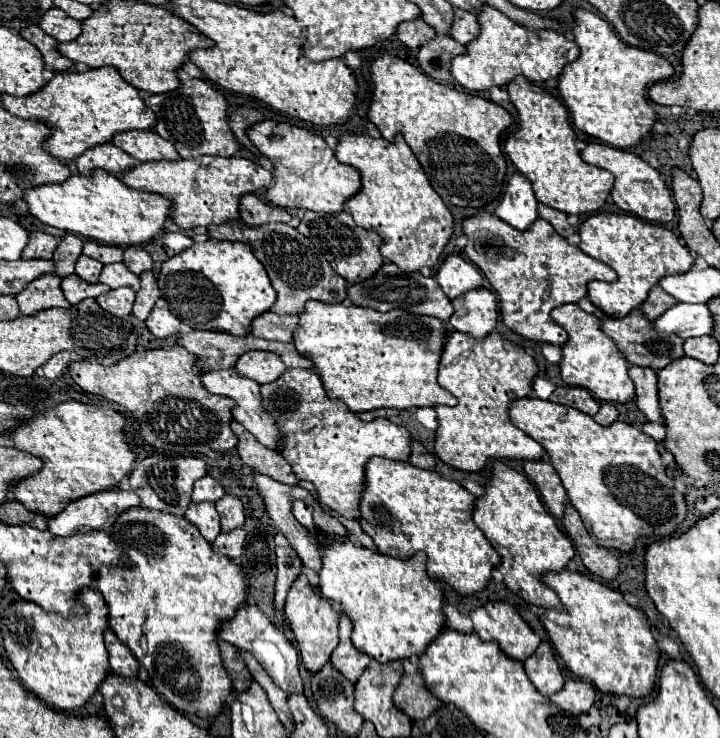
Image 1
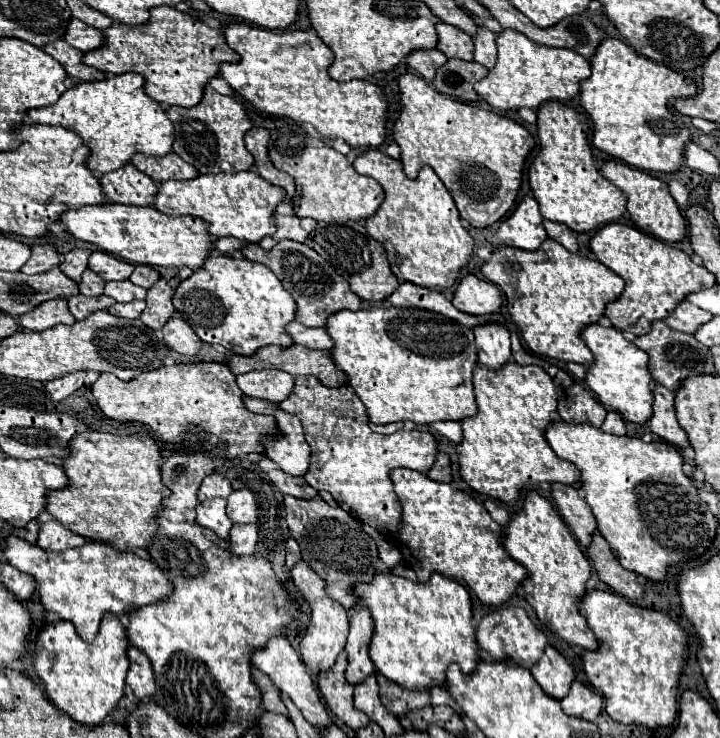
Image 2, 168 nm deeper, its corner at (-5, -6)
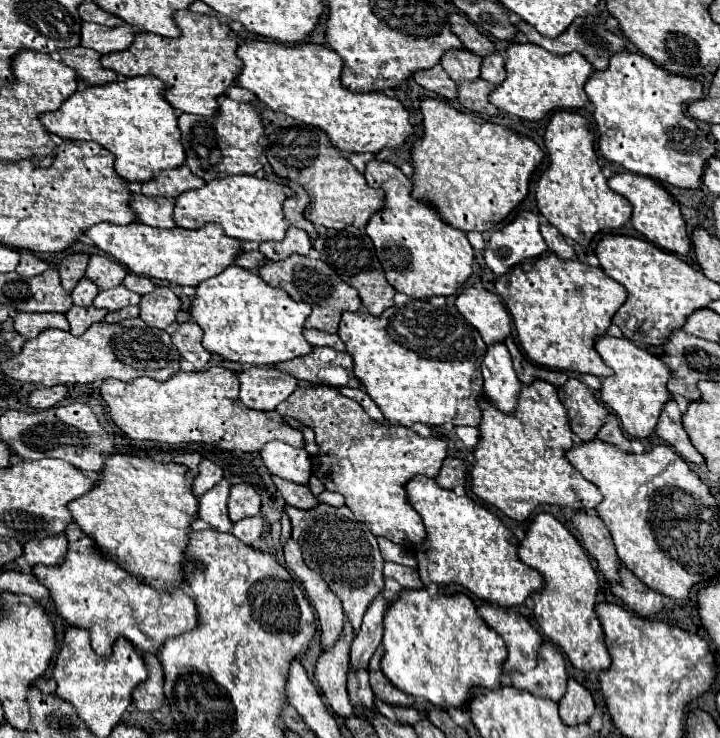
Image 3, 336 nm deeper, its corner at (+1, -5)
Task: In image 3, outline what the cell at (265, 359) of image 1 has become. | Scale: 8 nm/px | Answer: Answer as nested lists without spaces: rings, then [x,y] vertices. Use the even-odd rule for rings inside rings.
[[[246,368],[238,374],[240,380],[240,400],[244,406],[254,410],[274,410],[280,402],[284,402],[298,380],[280,372],[276,368]]]

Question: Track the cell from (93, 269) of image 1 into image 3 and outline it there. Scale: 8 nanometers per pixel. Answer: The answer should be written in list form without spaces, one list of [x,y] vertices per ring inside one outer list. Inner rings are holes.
[[[84,276],[84,278],[76,284],[76,288],[72,290],[74,304],[78,304],[78,306],[90,306],[92,300],[96,298],[96,294],[98,294],[98,286],[96,286],[92,280],[88,280],[86,276]]]

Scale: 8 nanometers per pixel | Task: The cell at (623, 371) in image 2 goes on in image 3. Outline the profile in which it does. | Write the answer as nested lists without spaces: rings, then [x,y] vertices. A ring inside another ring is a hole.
[[[602,334],[596,336],[594,346],[604,364],[614,370],[612,376],[602,378],[600,400],[620,418],[622,428],[628,434],[632,434],[634,438],[646,438],[656,428],[664,402],[670,400],[670,394],[666,390],[666,382],[670,378],[668,366],[662,364],[656,356],[648,354],[644,348],[638,348],[628,338],[614,338]]]

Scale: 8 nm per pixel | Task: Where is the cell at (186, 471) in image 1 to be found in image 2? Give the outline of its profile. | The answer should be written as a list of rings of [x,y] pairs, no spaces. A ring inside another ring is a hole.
[[[202,453],[194,455],[174,455],[166,459],[162,467],[164,483],[172,489],[172,495],[164,501],[168,509],[186,511],[196,507],[196,491],[200,487],[200,481],[214,471],[214,461]],[[190,497],[190,499],[182,499]]]

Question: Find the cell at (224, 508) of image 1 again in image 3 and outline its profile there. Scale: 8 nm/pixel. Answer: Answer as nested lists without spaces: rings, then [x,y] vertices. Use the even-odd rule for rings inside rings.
[[[236,484],[230,488],[228,514],[232,522],[248,516],[258,516],[258,512],[260,512],[260,494],[250,484]]]

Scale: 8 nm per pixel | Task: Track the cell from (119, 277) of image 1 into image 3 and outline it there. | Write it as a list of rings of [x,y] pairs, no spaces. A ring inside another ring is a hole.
[[[116,286],[116,288],[110,288],[110,290],[102,290],[96,298],[94,298],[94,306],[96,308],[106,308],[110,312],[114,310],[120,310],[124,306],[130,306],[130,304],[138,304],[140,302],[140,296],[136,296],[136,292],[130,292],[126,286]]]

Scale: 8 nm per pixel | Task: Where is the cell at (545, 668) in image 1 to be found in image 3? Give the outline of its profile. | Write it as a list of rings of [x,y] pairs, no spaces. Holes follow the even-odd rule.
[[[550,640],[542,644],[536,668],[528,672],[514,672],[514,676],[510,676],[510,682],[518,690],[528,690],[536,696],[550,698],[554,702],[558,702],[564,696],[566,680],[568,674],[566,674],[564,656],[558,650],[558,646]]]

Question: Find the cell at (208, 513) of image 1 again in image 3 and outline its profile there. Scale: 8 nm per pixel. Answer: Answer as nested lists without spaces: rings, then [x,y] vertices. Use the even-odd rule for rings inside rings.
[[[222,480],[222,484],[216,484],[216,488],[212,488],[208,494],[204,494],[198,500],[198,518],[202,518],[220,532],[230,532],[232,528],[232,520],[226,510],[228,492],[230,492],[230,484]]]

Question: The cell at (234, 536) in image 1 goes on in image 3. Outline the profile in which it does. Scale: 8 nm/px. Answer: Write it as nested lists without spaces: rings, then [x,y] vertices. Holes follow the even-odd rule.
[[[254,516],[254,518],[244,518],[244,520],[234,522],[232,534],[240,538],[246,546],[256,546],[256,540],[262,534],[262,518]]]

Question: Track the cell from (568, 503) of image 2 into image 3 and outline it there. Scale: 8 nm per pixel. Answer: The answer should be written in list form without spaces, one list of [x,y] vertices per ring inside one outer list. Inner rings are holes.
[[[578,510],[572,514],[572,524],[580,532],[582,546],[592,556],[592,560],[596,562],[602,576],[608,582],[618,580],[620,560],[616,556],[616,550],[612,548],[612,538],[610,538],[610,532],[604,526],[604,522],[596,514],[592,516],[590,512]]]

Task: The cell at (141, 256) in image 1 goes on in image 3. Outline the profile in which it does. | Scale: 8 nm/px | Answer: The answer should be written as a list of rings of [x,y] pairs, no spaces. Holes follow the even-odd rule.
[[[128,272],[126,278],[124,278],[124,286],[126,286],[128,290],[132,290],[132,292],[144,296],[144,294],[152,292],[156,284],[154,284],[150,278],[146,278],[146,276],[140,276],[140,274],[134,274],[134,272]]]

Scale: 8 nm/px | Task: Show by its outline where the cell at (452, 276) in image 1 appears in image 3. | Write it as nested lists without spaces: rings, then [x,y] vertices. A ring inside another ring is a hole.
[[[468,286],[456,296],[456,308],[468,320],[468,324],[472,324],[480,332],[480,336],[486,344],[502,342],[510,334],[510,314],[508,314],[506,306],[502,304],[500,296],[494,292],[488,292],[484,288],[476,288],[476,286]]]

